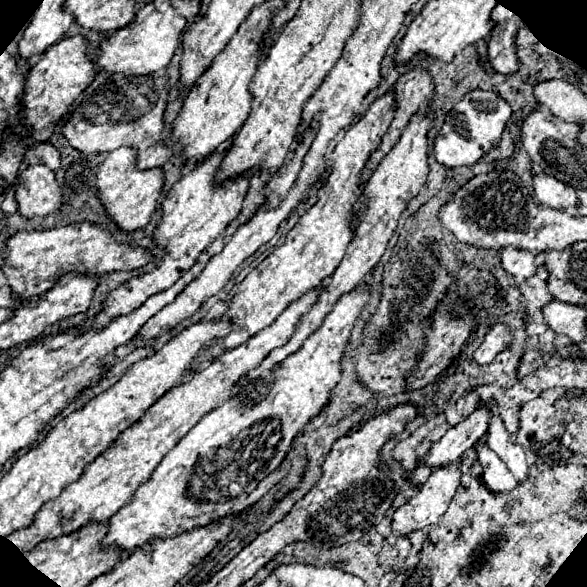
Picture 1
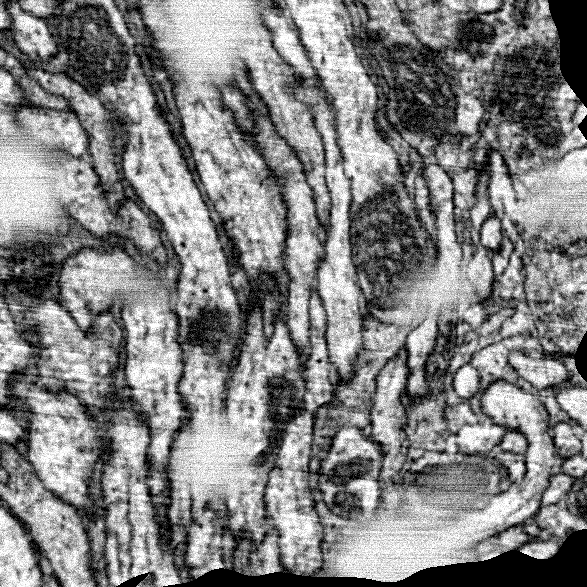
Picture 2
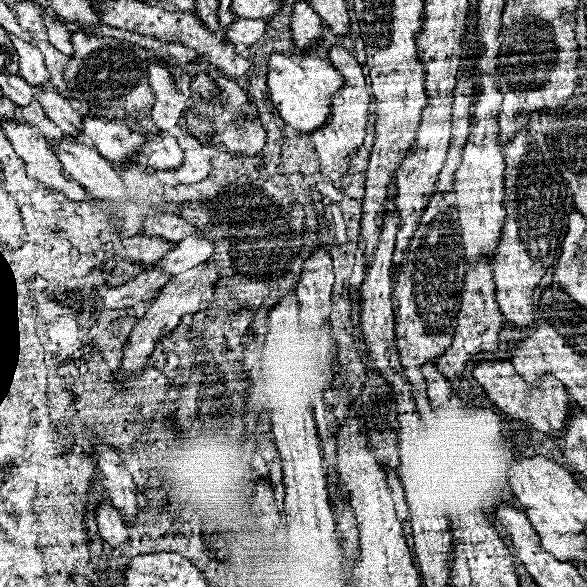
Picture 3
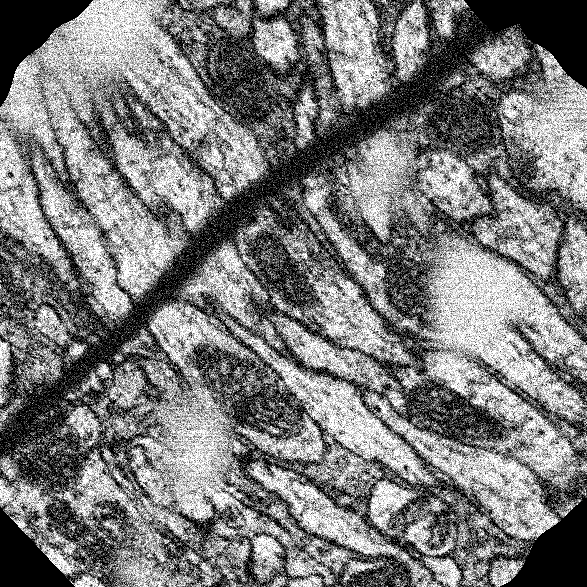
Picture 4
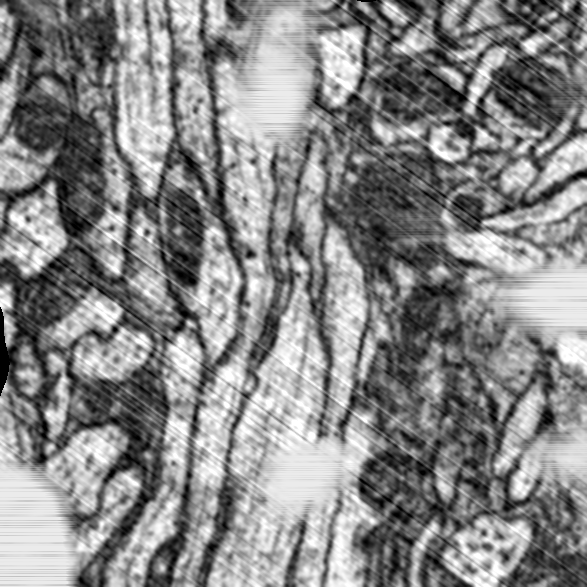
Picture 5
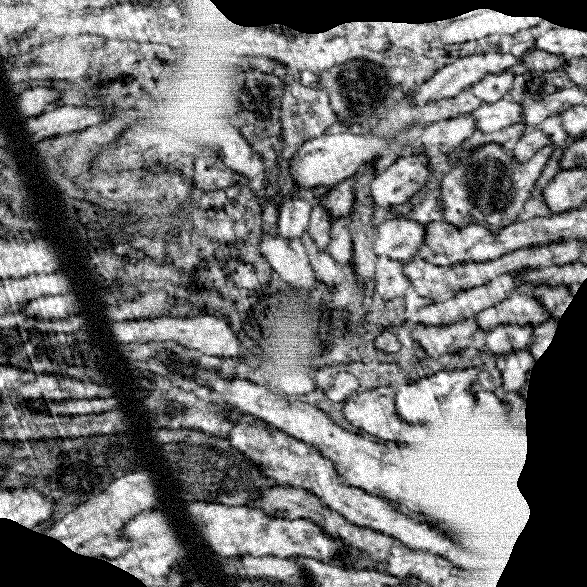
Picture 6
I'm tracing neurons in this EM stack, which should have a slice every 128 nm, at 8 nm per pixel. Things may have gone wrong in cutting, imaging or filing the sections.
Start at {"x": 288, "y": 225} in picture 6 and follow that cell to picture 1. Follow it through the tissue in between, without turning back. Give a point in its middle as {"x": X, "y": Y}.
{"x": 497, "y": 478}

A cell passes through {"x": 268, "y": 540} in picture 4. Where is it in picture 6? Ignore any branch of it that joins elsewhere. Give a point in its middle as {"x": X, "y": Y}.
{"x": 390, "y": 281}

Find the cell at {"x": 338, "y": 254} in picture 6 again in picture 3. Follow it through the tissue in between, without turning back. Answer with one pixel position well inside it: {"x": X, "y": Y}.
{"x": 168, "y": 227}

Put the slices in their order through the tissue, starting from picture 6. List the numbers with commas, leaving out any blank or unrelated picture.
6, 3, 5, 1, 2, 4

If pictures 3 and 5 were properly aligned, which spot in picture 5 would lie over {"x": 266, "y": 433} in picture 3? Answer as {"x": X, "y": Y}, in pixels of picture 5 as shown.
{"x": 353, "y": 414}

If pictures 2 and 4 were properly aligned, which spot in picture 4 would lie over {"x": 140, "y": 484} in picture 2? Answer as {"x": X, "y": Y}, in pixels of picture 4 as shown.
{"x": 579, "y": 329}

